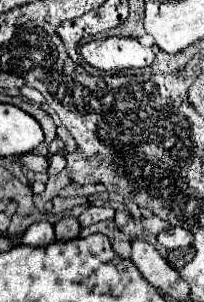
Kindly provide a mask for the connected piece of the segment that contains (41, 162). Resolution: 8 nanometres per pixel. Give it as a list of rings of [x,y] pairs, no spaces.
[[[28,154],[20,158],[22,166],[28,166],[28,170],[32,172],[46,172],[48,170],[48,158],[44,156],[36,156],[36,154]]]

